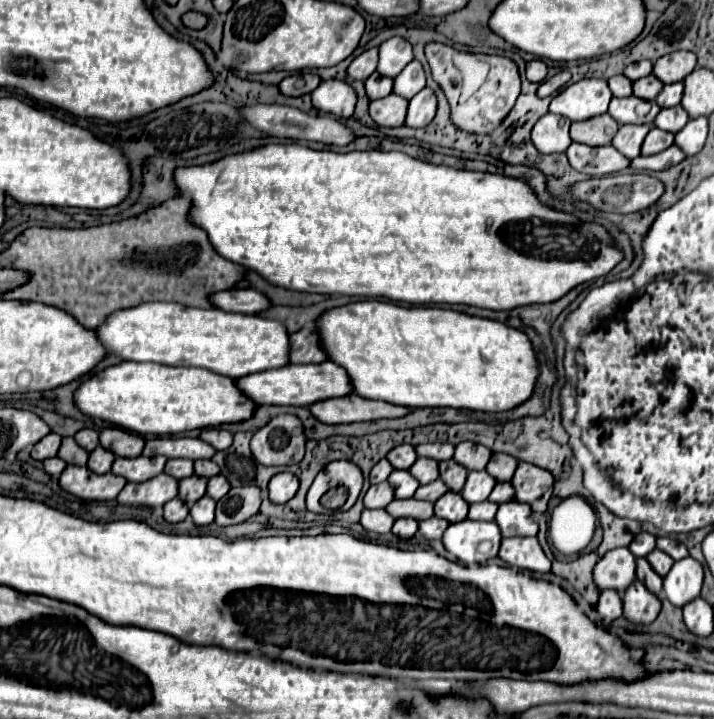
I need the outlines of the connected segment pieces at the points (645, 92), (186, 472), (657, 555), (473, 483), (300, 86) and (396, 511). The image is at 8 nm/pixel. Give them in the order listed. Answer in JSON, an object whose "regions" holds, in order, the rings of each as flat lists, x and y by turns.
{"regions":[[[653,74,633,82,633,94,643,100,655,100,657,94,661,92,661,88,663,88,663,82,657,80,657,76,653,76]],[[167,460,165,474,183,480,187,476,193,476,193,460]],[[653,550,653,552,647,556,647,562,651,564,651,568,653,568,659,576,667,576,667,572,669,572,671,566,673,566,673,560,671,560,665,552,661,552,661,550]],[[481,470,481,472,469,472,467,482,465,482,463,490,461,490,461,496,463,496,469,504,485,502,495,484,497,484,497,480,493,480,485,470]],[[293,74,279,84,279,90,283,96,303,96,311,94,319,86,319,82,321,78,315,74]],[[415,498,393,500,385,510,393,518,415,518,419,522,433,516,433,504,431,502,421,502,421,500,415,500]]]}

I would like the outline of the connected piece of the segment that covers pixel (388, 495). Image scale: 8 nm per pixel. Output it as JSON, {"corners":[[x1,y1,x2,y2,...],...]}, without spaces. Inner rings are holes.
{"corners":[[387,482,371,486,363,498,365,508,385,508,393,500,393,488]]}

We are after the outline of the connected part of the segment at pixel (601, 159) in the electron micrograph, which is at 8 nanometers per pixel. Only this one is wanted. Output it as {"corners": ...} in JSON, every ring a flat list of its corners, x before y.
{"corners":[[573,142,565,154,571,168,589,176,615,174,615,172,623,172,629,166,629,160,623,154,619,154,611,144,593,148,587,144]]}

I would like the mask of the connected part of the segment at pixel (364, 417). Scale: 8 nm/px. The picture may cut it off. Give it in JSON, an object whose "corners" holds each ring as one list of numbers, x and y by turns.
{"corners":[[357,394,321,400,311,404,309,410,313,416,325,424,347,424,347,422,369,422,381,418,399,418,409,412,395,404,385,404,381,400,361,400]]}

